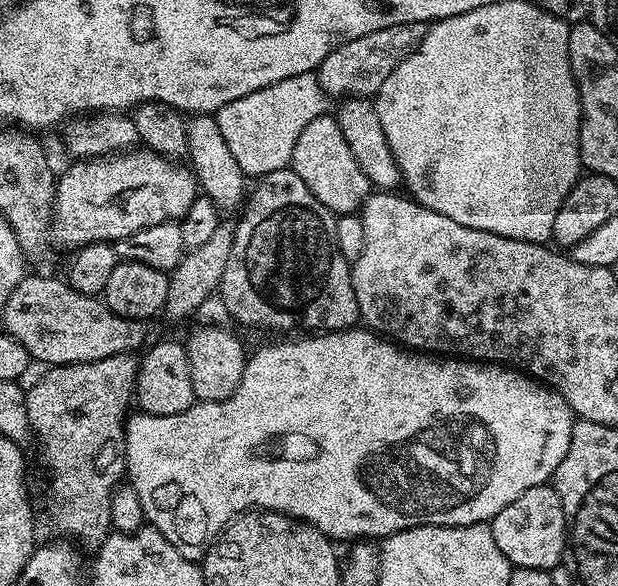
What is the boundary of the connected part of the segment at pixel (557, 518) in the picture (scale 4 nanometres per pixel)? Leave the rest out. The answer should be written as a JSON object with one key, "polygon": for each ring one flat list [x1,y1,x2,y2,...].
{"polygon":[[548,483,529,487,525,495,513,499,491,522,493,539,497,539,497,547,501,547,501,555,516,569,555,568,564,560,567,544,567,520,563,504,554,484]]}

